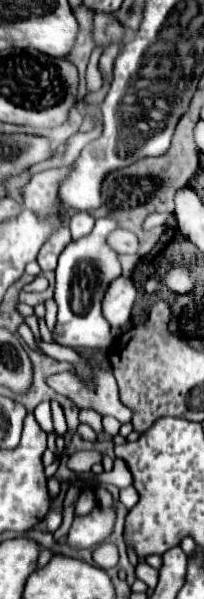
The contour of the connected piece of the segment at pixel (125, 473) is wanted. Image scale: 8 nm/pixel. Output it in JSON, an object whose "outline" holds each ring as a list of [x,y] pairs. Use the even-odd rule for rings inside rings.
{"outline":[[[115,458],[115,466],[111,472],[103,472],[103,474],[95,474],[92,482],[87,486],[81,486],[82,491],[93,491],[95,490],[96,483],[113,484],[113,486],[119,486],[119,488],[127,488],[133,484],[133,478],[131,478],[131,472],[129,468],[125,466],[123,460]]]}

